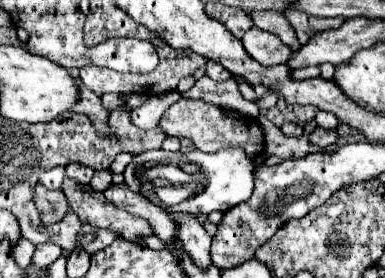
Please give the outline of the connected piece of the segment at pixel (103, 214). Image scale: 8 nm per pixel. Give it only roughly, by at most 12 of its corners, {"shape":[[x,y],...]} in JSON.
{"shape":[[69,178],[63,192],[83,224],[133,242],[133,216]]}

